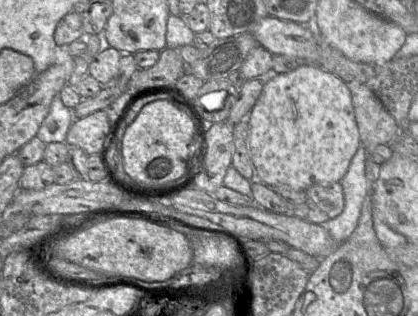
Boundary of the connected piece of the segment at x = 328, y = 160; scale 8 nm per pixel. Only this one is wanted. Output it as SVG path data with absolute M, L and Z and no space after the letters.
M301 63L295 70L286 73L272 71L248 113L248 124L255 177L267 186L288 185L307 190L314 184L340 182L361 143L347 84L317 64Z

